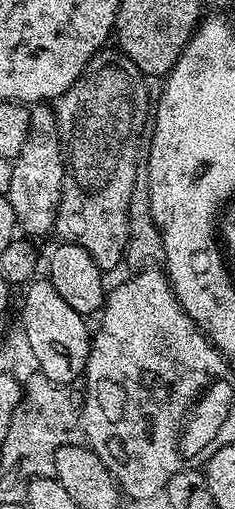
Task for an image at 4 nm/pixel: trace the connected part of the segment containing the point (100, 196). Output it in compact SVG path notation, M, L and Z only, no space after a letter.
M103 47L86 64L76 83L72 83L69 91L57 102L56 112L58 138L62 140L66 163L66 180L62 182L58 218L54 220L57 236L62 236L59 238L65 244L84 247L84 251L96 259L103 271L110 271L123 264L126 244L130 241L130 200L136 183L136 171L140 168L138 144L141 141L143 144L148 118L152 113L152 98L145 89L145 76L125 53L114 47Z

